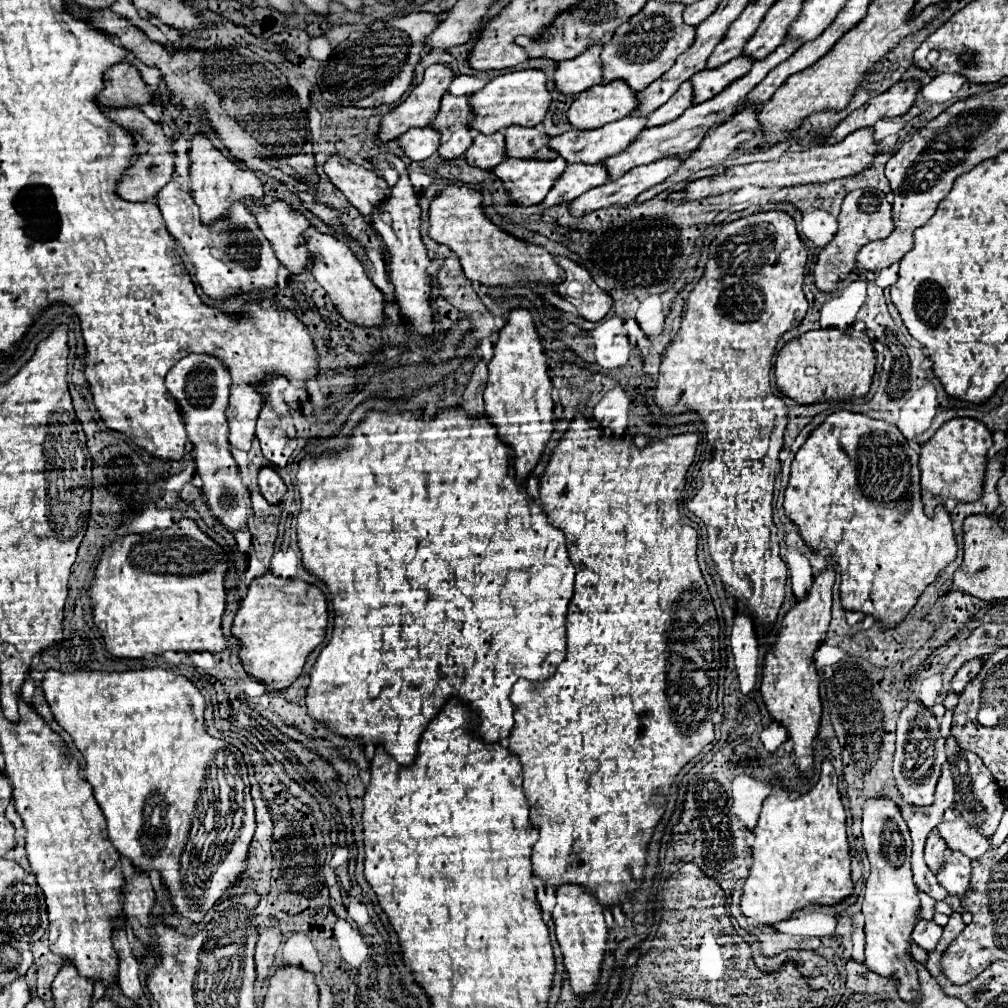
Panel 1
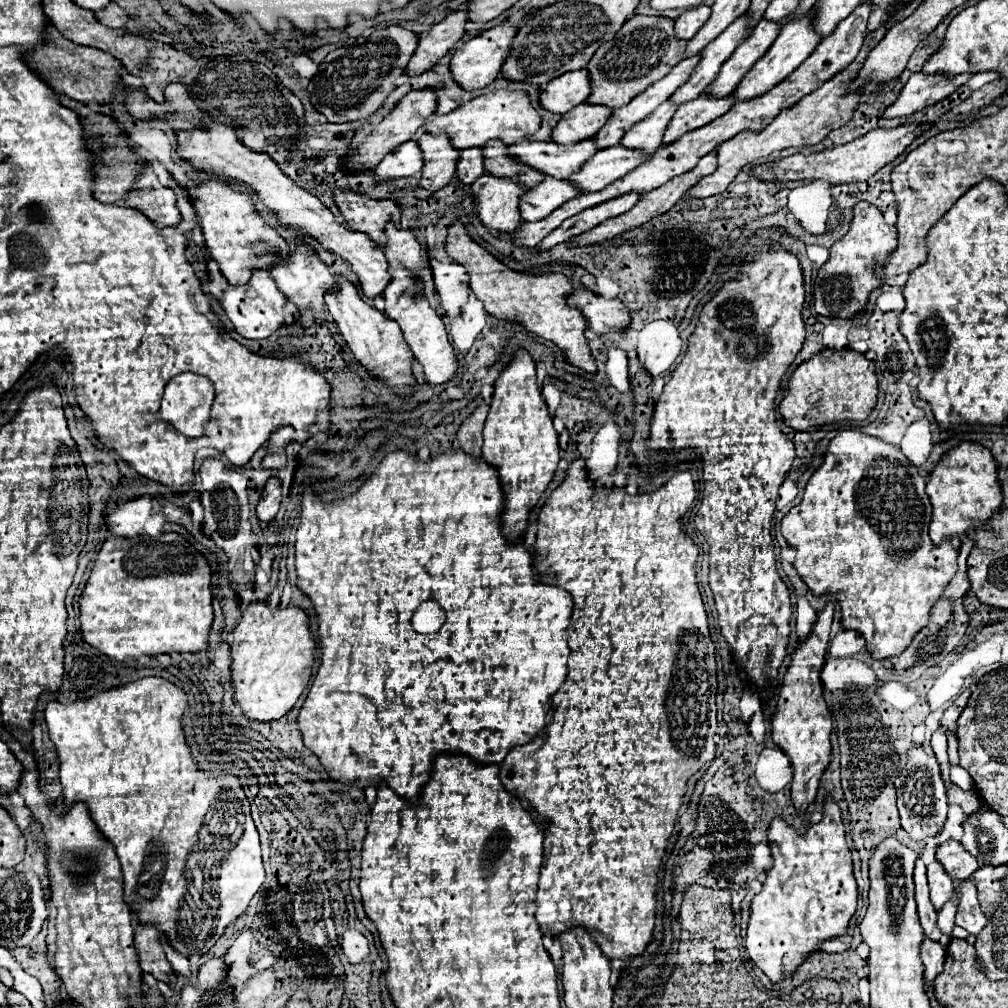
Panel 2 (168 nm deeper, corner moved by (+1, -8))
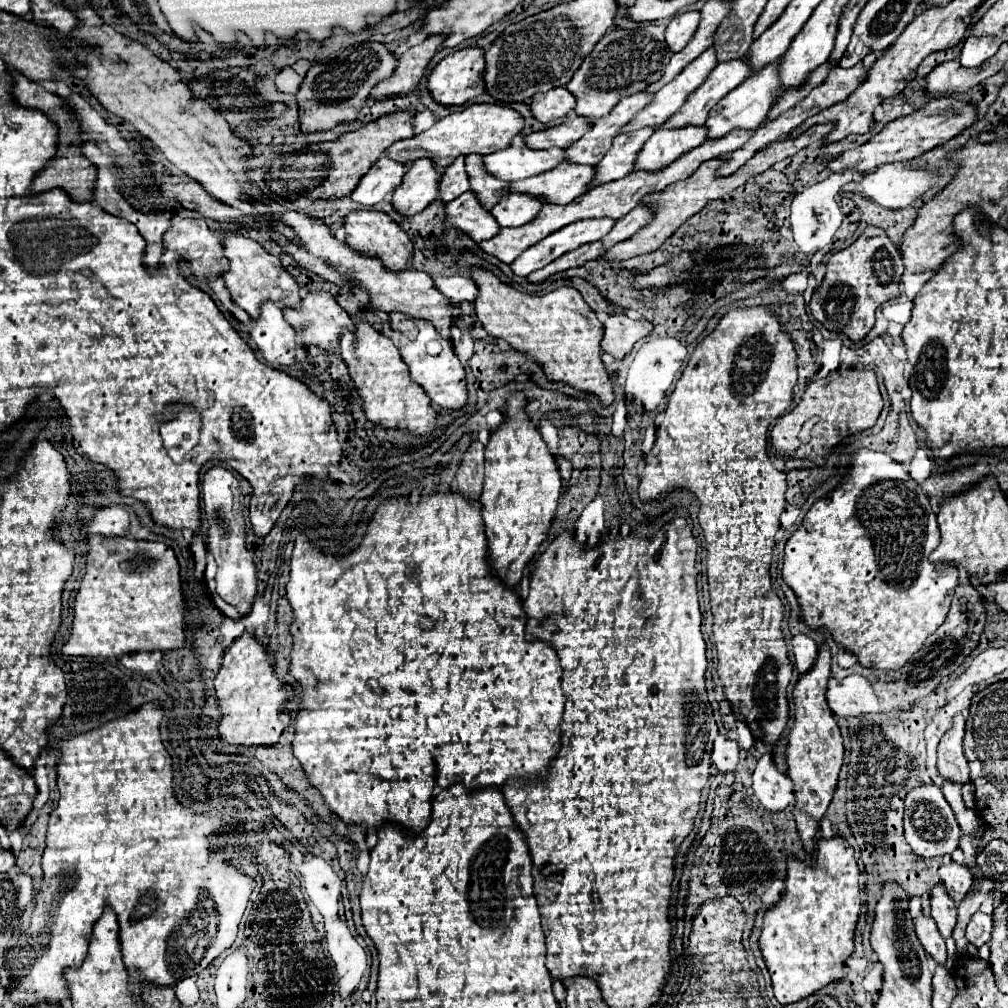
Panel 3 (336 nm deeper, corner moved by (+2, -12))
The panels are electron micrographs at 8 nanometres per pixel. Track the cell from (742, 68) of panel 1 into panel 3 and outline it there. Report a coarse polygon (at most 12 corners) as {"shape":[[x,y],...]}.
{"shape":[[704,126],[656,130],[634,170],[658,172],[706,140]]}

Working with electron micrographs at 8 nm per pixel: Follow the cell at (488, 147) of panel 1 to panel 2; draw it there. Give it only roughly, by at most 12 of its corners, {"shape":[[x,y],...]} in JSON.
{"shape":[[465,148],[457,178],[473,184],[485,174],[483,148]]}

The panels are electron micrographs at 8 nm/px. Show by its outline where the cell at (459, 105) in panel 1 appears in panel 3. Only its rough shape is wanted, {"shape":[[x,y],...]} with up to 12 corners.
{"shape":[[430,160],[408,166],[390,198],[402,216],[436,200],[442,172]]}

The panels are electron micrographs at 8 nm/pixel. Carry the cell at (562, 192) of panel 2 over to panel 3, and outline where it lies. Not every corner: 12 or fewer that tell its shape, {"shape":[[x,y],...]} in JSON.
{"shape":[[508,194],[490,210],[498,226],[534,220],[544,202]]}

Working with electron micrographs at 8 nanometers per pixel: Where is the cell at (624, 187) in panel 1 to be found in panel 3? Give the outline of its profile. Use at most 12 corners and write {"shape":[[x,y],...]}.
{"shape":[[614,220],[568,224],[524,250],[516,276],[544,268],[558,256],[606,236]]}

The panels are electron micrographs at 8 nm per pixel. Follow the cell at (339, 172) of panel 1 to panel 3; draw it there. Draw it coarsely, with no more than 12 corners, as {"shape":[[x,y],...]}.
{"shape":[[350,212],[346,244],[406,270],[408,234],[384,212]]}

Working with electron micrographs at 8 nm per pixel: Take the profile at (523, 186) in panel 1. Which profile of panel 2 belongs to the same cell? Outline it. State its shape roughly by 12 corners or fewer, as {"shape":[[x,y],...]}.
{"shape":[[483,174],[471,184],[477,214],[491,232],[521,224],[527,186]]}

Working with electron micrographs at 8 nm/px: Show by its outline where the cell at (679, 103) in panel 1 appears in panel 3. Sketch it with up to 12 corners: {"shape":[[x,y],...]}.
{"shape":[[652,128],[618,134],[590,186],[600,186],[634,168],[634,156]]}

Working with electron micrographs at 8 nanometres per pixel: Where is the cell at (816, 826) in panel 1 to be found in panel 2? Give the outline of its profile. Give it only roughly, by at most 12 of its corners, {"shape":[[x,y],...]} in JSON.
{"shape":[[841,810],[777,816],[745,948],[777,982],[845,934],[857,882]]}

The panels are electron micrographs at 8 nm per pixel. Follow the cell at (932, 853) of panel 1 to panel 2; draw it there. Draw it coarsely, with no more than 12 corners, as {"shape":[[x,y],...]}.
{"shape":[[939,860],[927,866],[931,902],[939,910],[953,892],[953,880]]}

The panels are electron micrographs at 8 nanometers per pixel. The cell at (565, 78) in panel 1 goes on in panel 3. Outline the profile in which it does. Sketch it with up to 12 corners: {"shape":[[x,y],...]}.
{"shape":[[566,88],[538,92],[530,102],[542,124],[558,124],[574,110]]}

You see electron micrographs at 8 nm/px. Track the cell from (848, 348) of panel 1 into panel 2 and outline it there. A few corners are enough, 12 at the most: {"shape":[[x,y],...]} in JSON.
{"shape":[[851,348],[821,350],[787,380],[787,426],[865,420],[875,364]]}

